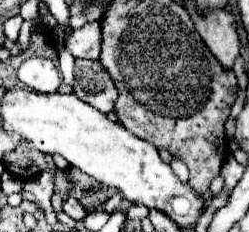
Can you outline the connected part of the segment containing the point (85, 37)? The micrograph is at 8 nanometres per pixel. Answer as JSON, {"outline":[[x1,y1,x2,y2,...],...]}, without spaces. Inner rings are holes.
{"outline":[[85,24,83,28,73,30,63,44,75,58,87,58,97,60,101,50,101,24]]}

